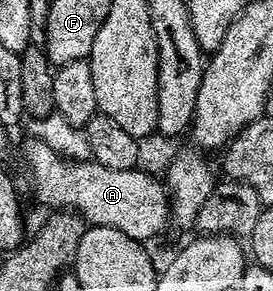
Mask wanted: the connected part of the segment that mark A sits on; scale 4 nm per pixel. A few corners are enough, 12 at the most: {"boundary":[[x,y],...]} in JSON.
{"boundary":[[31,139],[50,210],[150,242],[171,223],[165,183],[138,168],[66,159]]}

